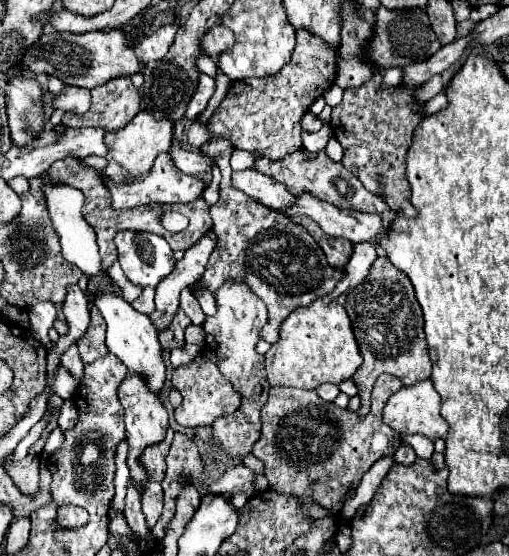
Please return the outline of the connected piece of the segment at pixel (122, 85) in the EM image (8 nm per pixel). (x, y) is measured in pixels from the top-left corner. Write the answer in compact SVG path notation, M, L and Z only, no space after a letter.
M129 77L111 79L91 91L93 105L87 113L65 113L65 127L101 127L107 133L123 129L139 113L139 91Z

